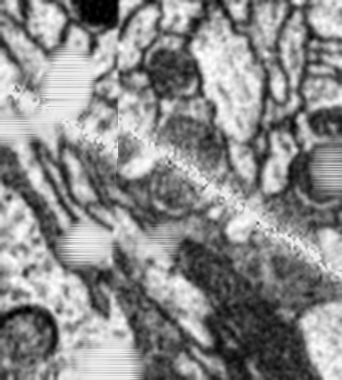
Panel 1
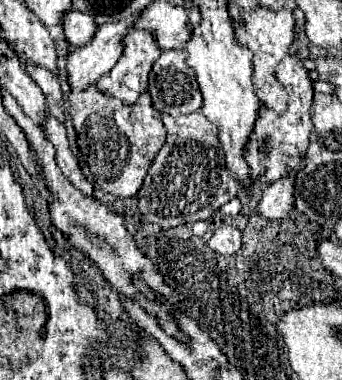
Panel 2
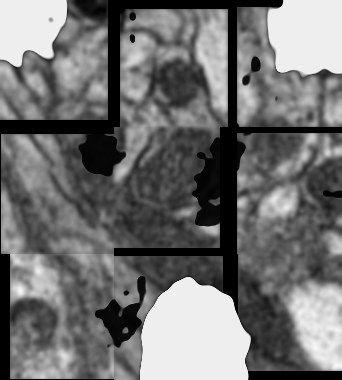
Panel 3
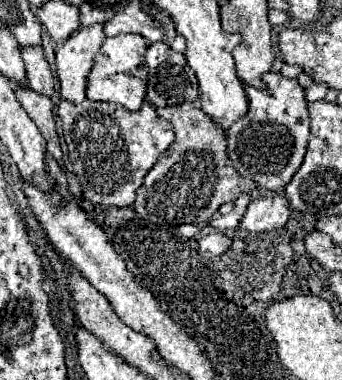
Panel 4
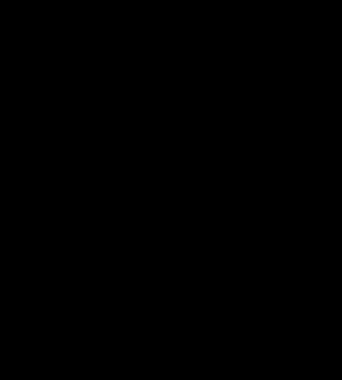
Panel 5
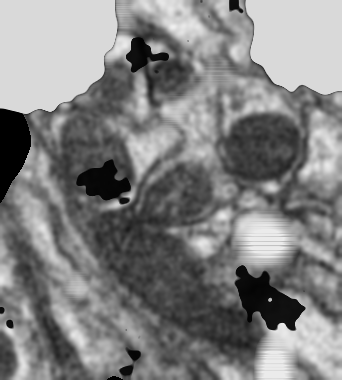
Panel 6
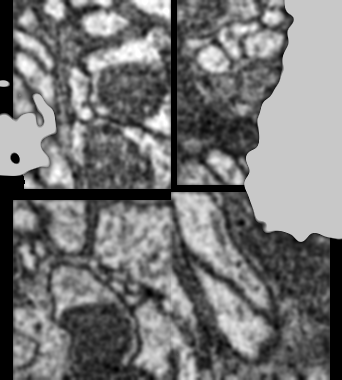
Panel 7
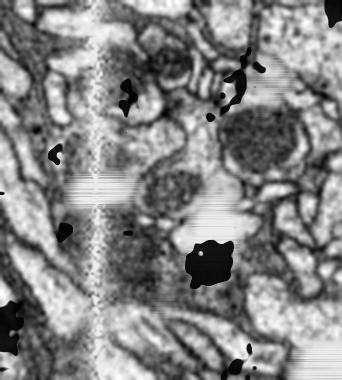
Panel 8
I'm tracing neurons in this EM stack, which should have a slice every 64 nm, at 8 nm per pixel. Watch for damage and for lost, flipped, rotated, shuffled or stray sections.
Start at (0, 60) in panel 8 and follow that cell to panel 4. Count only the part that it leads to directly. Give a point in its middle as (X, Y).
(41, 108)

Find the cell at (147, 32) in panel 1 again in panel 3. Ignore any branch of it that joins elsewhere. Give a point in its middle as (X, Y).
(130, 78)

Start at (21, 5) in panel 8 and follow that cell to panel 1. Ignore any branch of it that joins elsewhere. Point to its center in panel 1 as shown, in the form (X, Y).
(78, 43)

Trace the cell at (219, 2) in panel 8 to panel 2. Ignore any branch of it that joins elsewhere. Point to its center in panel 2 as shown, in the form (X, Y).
(268, 33)

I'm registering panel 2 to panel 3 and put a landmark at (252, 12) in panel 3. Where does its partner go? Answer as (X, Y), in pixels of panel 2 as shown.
(242, 17)

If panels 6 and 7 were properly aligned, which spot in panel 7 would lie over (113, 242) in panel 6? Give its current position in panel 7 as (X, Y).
(281, 252)

